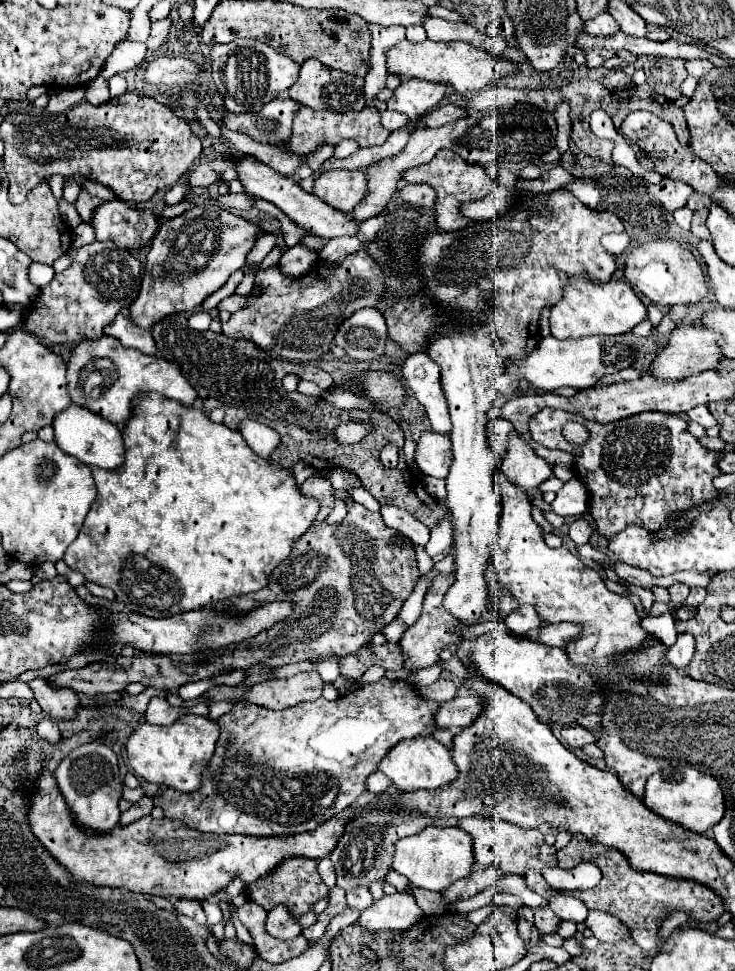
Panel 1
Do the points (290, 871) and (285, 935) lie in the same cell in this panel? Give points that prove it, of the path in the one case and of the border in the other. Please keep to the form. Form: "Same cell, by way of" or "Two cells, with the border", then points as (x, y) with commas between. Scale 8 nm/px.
Two cells, with the border (267, 910), (273, 909), (274, 907), (276, 907), (276, 905), (282, 904), (285, 905), (291, 911), (294, 918), (298, 919)

